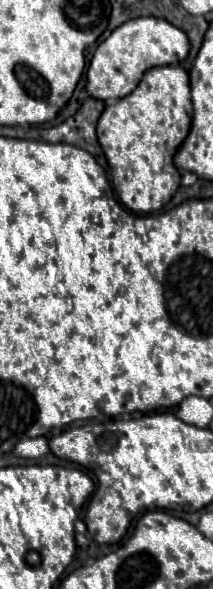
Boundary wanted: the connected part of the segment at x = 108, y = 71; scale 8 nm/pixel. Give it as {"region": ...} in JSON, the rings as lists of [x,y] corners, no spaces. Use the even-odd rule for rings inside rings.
{"region":[[[135,18],[121,24],[101,42],[87,70],[87,92],[97,100],[119,100],[131,94],[149,68],[181,64],[189,56],[191,44],[183,30],[163,18]]]}

